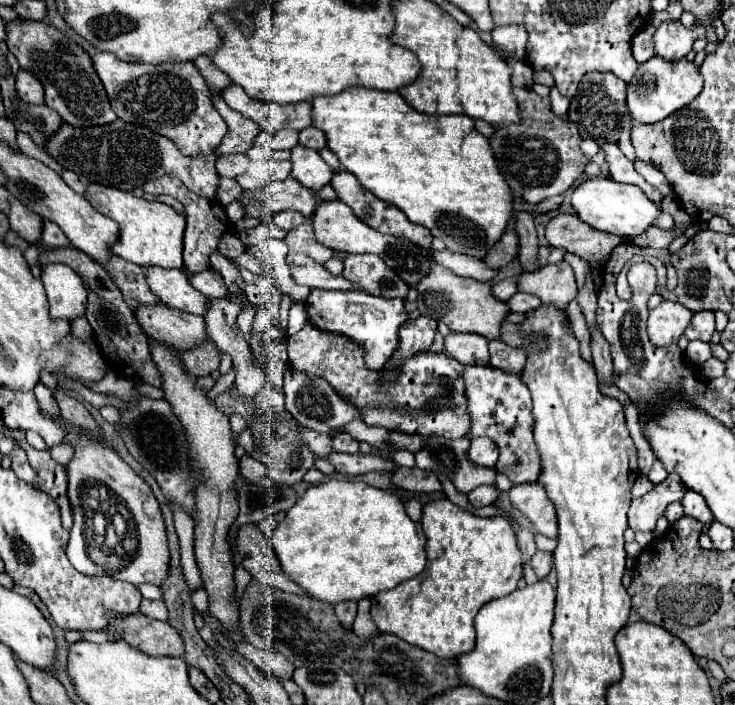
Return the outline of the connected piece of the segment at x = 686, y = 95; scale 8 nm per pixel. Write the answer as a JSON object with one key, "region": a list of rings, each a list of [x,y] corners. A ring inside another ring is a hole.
{"region":[[[651,57],[649,61],[637,67],[635,79],[627,85],[627,107],[635,121],[641,123],[655,123],[665,119],[667,115],[675,113],[677,109],[689,105],[703,89],[703,79],[699,67],[691,61],[665,61],[661,57]]]}

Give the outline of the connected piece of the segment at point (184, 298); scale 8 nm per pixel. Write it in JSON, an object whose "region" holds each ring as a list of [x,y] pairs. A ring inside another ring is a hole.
{"region":[[[145,267],[147,285],[151,291],[171,309],[187,311],[193,315],[205,315],[209,299],[201,295],[187,279],[183,269],[163,269],[163,267]]]}

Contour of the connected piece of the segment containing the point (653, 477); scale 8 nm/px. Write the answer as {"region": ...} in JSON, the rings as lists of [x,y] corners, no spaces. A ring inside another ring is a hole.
{"region":[[[655,461],[647,477],[649,477],[649,481],[651,481],[653,485],[657,485],[657,483],[661,483],[661,481],[663,481],[667,475],[669,475],[669,473],[667,473],[667,471],[665,471],[665,467],[661,465],[661,461]]]}

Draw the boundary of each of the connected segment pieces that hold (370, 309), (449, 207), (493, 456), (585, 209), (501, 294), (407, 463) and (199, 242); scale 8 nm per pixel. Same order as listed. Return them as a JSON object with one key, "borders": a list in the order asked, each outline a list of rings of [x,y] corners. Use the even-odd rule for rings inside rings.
{"borders":[[[[313,289],[305,305],[307,305],[309,323],[313,327],[349,337],[357,345],[361,345],[365,365],[369,365],[371,371],[379,371],[383,367],[383,363],[391,357],[391,353],[397,349],[399,327],[407,321],[407,311],[405,311],[401,299],[375,297],[375,295],[363,293],[363,291]]],[[[355,87],[341,95],[315,97],[313,125],[325,131],[329,149],[365,189],[399,207],[413,223],[427,227],[433,237],[439,237],[447,245],[447,249],[483,259],[501,239],[513,213],[513,193],[497,167],[489,139],[475,129],[471,117],[425,115],[407,105],[399,93]]],[[[473,439],[469,447],[469,457],[481,467],[495,467],[497,463],[497,445],[491,439]]],[[[587,179],[583,181],[571,197],[573,209],[577,215],[595,229],[619,235],[619,237],[637,237],[645,233],[655,219],[659,217],[659,207],[635,185],[617,183],[613,179]]],[[[509,277],[509,279],[495,283],[493,293],[495,293],[495,297],[499,297],[499,301],[509,301],[517,293],[517,279]]],[[[397,449],[397,451],[389,451],[391,459],[395,465],[403,465],[403,467],[415,467],[415,457],[413,453],[409,451],[403,451],[403,449]]],[[[159,177],[153,181],[147,181],[143,185],[145,193],[153,193],[153,195],[169,195],[173,199],[177,199],[179,203],[183,203],[185,211],[187,211],[187,229],[185,229],[185,249],[183,249],[183,261],[185,261],[185,269],[189,273],[199,273],[209,269],[209,255],[213,251],[217,251],[219,239],[225,235],[225,231],[233,229],[233,223],[229,221],[227,213],[225,213],[225,205],[221,205],[219,201],[213,199],[205,199],[195,195],[193,191],[189,191],[179,179],[175,177]]]]}

